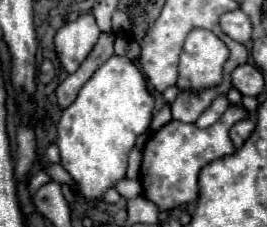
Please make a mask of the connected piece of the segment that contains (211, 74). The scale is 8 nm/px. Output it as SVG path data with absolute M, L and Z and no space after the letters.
M191 30L179 60L179 76L201 80L203 84L219 84L229 48L209 30Z

